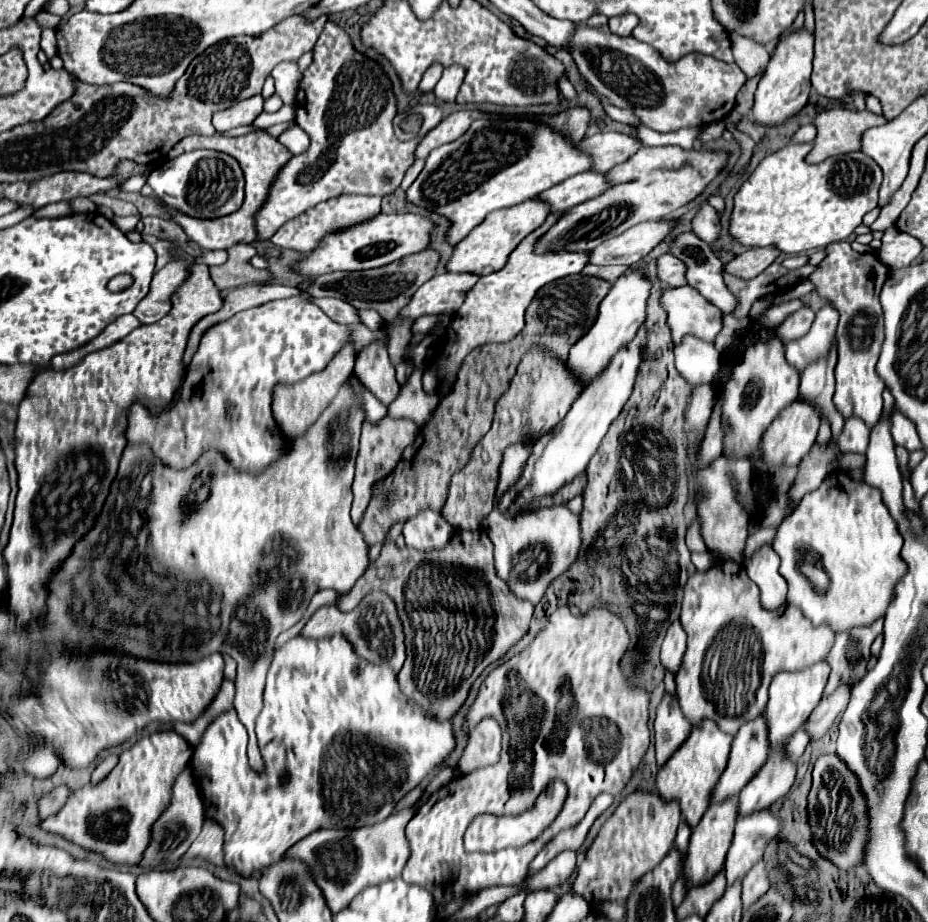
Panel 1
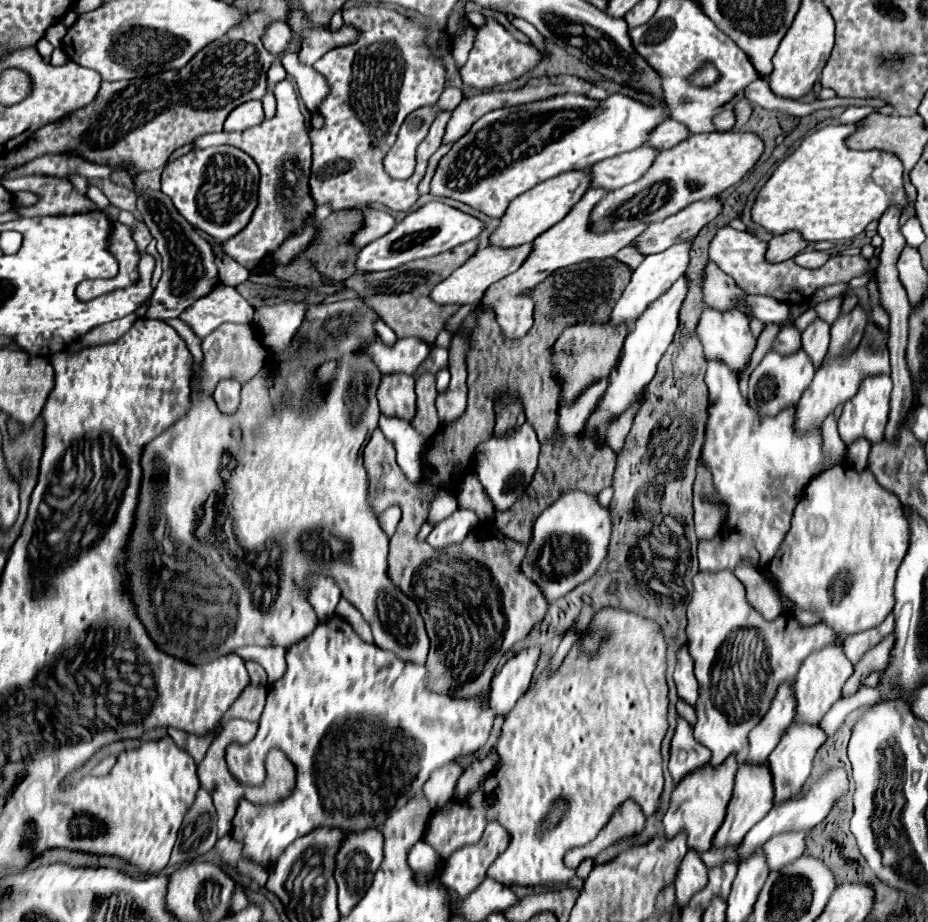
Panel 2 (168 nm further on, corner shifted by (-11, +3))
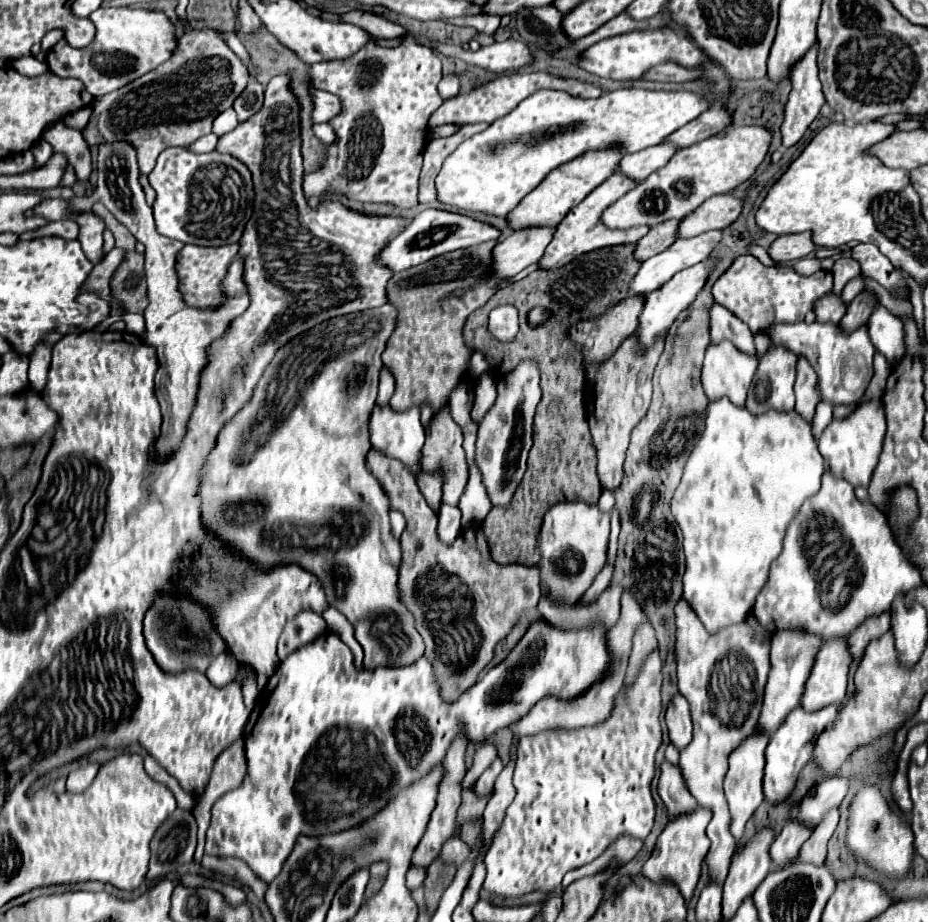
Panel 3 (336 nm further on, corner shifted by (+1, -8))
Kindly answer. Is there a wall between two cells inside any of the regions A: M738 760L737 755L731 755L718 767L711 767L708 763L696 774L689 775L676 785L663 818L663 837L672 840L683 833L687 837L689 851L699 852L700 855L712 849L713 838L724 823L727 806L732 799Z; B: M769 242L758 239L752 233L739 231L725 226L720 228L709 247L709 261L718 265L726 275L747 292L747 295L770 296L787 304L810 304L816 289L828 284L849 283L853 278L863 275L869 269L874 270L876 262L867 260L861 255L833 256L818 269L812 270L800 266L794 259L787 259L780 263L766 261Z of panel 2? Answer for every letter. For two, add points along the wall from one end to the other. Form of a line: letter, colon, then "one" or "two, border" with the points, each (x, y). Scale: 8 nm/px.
A: one
B: one

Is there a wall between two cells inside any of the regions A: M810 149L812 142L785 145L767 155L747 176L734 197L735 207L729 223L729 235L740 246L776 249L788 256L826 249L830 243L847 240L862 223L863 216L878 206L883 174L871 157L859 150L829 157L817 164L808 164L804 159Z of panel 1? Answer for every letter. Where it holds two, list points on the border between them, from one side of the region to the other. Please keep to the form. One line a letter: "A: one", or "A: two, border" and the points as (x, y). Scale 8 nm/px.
A: one

